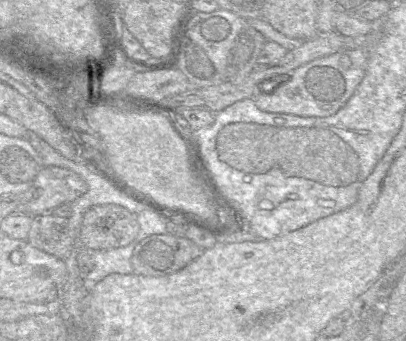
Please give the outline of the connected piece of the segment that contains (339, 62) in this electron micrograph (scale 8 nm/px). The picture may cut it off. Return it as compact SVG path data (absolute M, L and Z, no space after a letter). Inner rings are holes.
M362 47L342 49L337 53L315 59L302 65L291 73L284 76L274 76L267 80L272 80L280 85L272 92L265 93L262 89L263 83L258 85L257 93L252 98L256 106L269 113L292 114L302 117L328 117L338 112L351 98L357 87L362 82L368 66L368 53Z

